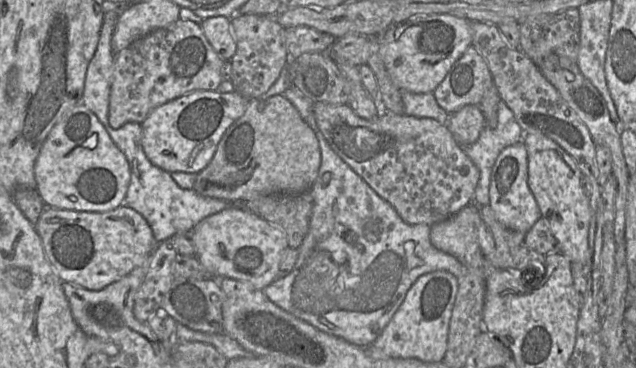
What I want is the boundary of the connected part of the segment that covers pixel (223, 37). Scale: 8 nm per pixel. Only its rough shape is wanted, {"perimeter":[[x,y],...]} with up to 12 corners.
{"perimeter":[[231,18],[202,22],[208,41],[225,61],[236,52]]}

